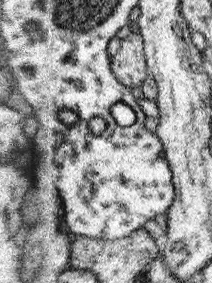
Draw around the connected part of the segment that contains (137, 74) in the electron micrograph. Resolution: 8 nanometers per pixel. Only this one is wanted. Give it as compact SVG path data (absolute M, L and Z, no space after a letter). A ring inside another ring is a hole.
M132 32L122 40L121 48L113 57L112 67L116 77L127 86L143 87L150 71L145 37L142 32Z

